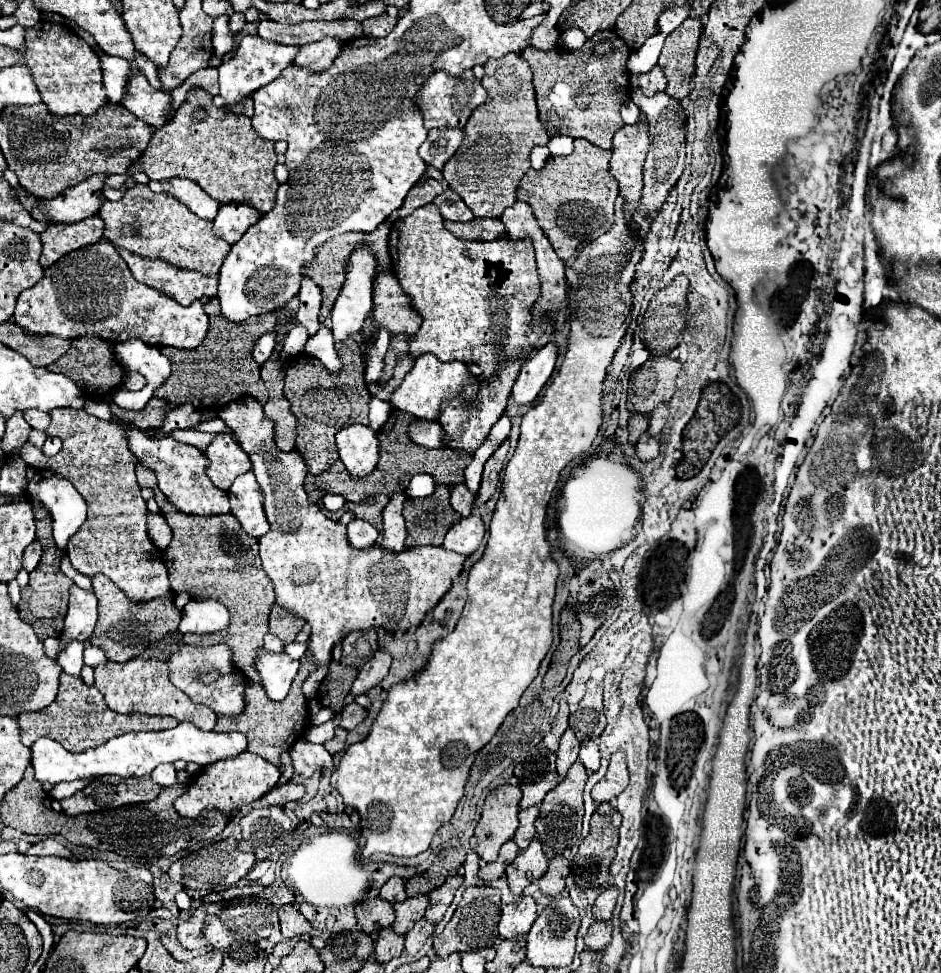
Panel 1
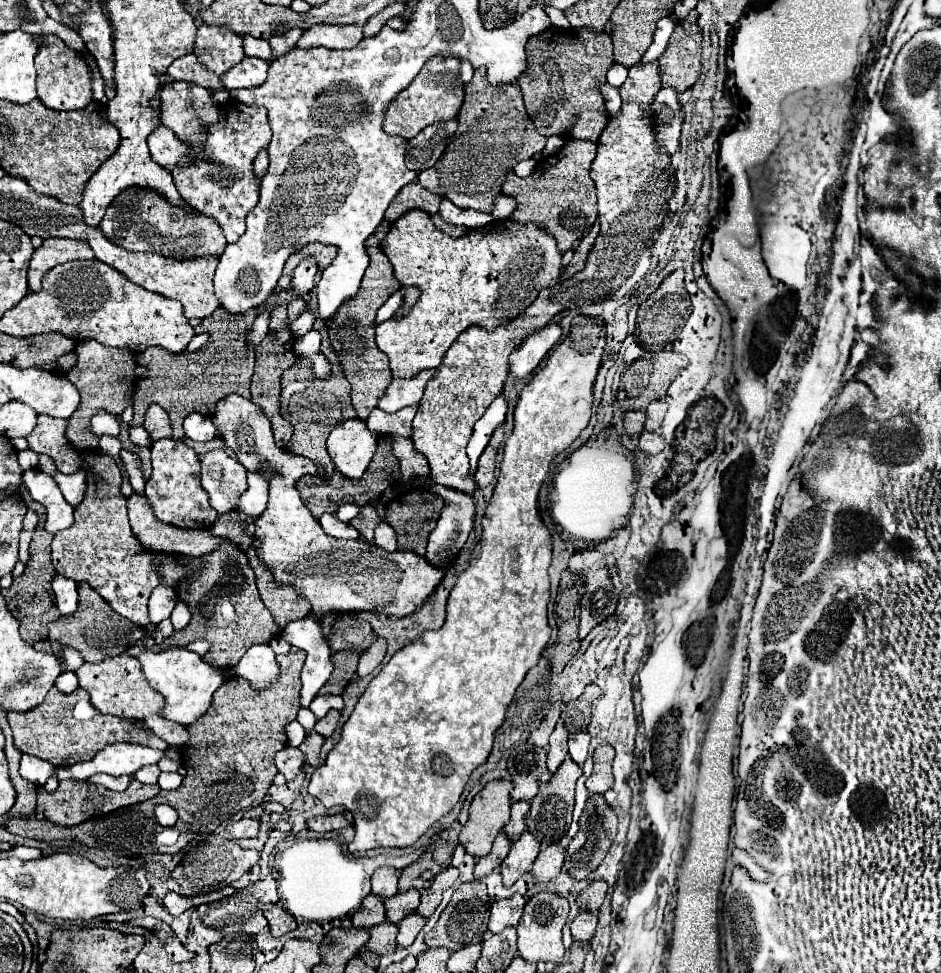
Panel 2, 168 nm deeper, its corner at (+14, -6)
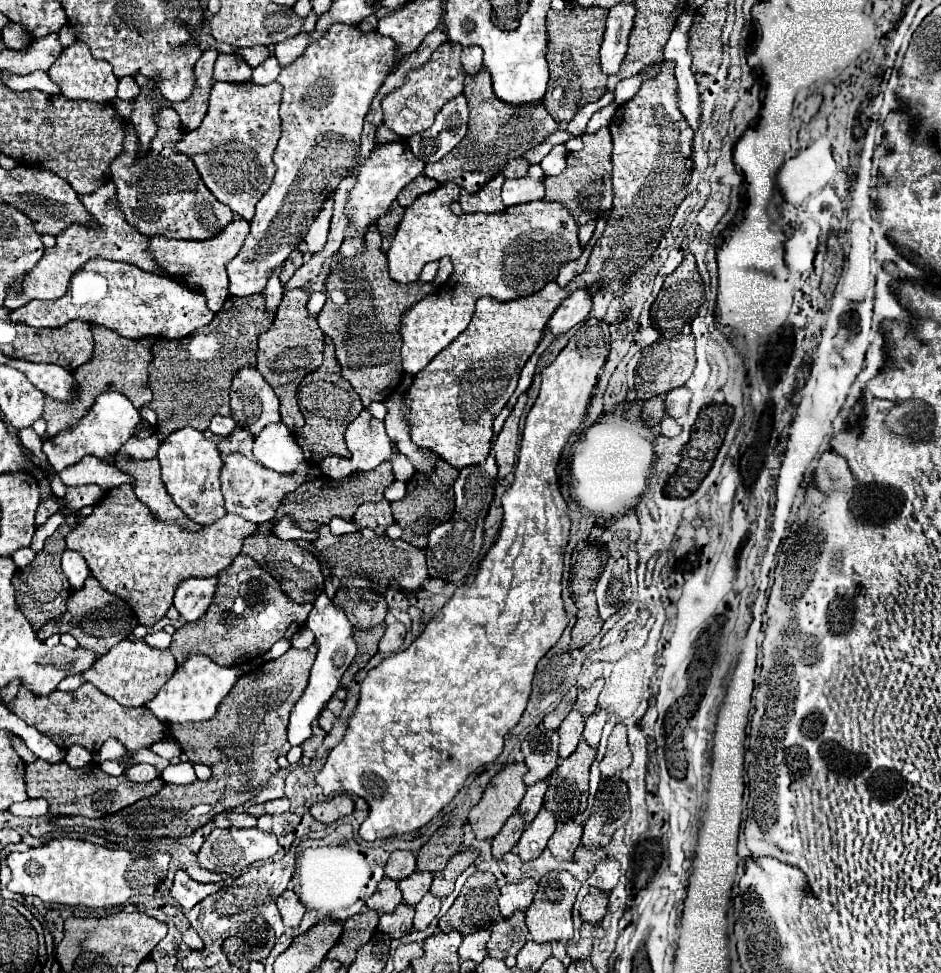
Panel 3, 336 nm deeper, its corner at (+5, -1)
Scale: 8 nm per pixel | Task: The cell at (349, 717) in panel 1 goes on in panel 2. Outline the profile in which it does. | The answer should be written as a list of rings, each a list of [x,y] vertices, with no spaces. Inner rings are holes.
[[[331,709],[323,719],[317,721],[315,731],[317,731],[319,735],[323,735],[323,737],[331,737],[333,731],[335,731],[335,727],[337,727],[337,723],[339,723],[339,717],[341,717],[341,713],[335,711],[335,709]]]

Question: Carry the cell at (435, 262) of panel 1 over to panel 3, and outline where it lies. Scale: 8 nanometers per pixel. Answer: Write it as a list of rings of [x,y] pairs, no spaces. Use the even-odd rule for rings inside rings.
[[[454,182],[440,184],[434,192],[418,196],[418,200],[406,208],[404,218],[398,226],[398,232],[386,252],[388,262],[388,274],[392,280],[400,284],[412,284],[420,278],[420,272],[424,264],[432,260],[440,260],[442,256],[450,256],[454,264],[454,272],[450,278],[440,286],[438,296],[424,298],[414,308],[404,312],[400,320],[400,334],[404,340],[402,346],[402,366],[404,370],[414,376],[418,370],[422,370],[436,354],[440,354],[460,332],[466,330],[466,326],[472,320],[474,304],[482,296],[492,296],[496,300],[516,300],[528,294],[538,292],[544,284],[554,282],[558,276],[558,270],[576,260],[582,252],[580,240],[578,240],[578,226],[570,212],[566,212],[564,204],[558,202],[526,202],[518,206],[508,206],[502,212],[496,214],[484,214],[484,212],[472,212],[472,214],[460,214],[456,216],[450,210],[450,204],[456,202],[460,196],[460,188]]]

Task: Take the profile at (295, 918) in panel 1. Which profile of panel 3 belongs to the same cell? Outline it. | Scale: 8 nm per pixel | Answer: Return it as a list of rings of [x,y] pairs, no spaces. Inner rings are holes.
[[[284,890],[280,894],[280,898],[276,900],[276,904],[282,914],[284,924],[288,928],[298,928],[302,922],[302,916],[304,916],[304,908],[302,908],[302,902],[298,900],[298,896],[292,890]]]

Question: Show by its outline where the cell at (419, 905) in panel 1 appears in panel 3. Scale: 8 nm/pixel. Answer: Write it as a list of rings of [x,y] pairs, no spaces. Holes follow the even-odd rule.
[[[416,870],[416,872],[412,872],[410,876],[406,876],[406,880],[400,880],[398,886],[400,886],[402,894],[404,894],[404,904],[416,906],[416,904],[422,900],[422,896],[430,890],[432,878],[434,878],[434,876],[432,876],[430,872],[420,872],[420,870]]]

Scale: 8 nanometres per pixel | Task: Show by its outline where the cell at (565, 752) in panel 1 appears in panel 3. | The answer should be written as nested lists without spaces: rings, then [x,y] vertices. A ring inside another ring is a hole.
[[[572,710],[558,728],[558,734],[560,734],[558,754],[560,754],[560,758],[568,758],[576,750],[576,746],[582,738],[582,730],[584,730],[584,716],[578,710]]]

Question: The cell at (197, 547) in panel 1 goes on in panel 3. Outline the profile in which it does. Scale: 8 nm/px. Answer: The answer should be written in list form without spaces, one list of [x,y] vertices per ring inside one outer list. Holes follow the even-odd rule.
[[[240,554],[240,556],[236,556],[236,560],[224,572],[218,574],[218,590],[214,594],[214,600],[212,600],[208,612],[200,620],[188,622],[186,626],[182,626],[172,636],[170,650],[176,656],[178,664],[184,664],[194,654],[204,654],[204,656],[208,656],[212,662],[216,662],[220,666],[246,664],[246,662],[252,662],[254,658],[262,656],[278,640],[292,640],[292,636],[304,626],[310,610],[312,610],[312,604],[296,604],[296,602],[292,602],[282,592],[278,580],[274,576],[270,576],[266,570],[262,570],[252,558]]]

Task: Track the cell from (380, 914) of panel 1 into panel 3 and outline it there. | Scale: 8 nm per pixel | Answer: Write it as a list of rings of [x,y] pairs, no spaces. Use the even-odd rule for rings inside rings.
[[[386,876],[380,880],[376,892],[370,896],[370,900],[366,900],[368,908],[386,914],[386,912],[394,912],[394,908],[402,902],[402,892],[398,888],[396,880],[388,880]]]

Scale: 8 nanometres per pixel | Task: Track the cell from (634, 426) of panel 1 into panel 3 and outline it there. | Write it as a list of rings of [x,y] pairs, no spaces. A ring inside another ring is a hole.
[[[658,396],[658,398],[650,398],[644,402],[644,408],[642,408],[642,422],[646,426],[658,426],[660,420],[664,418],[666,414],[666,406],[664,406],[664,396]]]

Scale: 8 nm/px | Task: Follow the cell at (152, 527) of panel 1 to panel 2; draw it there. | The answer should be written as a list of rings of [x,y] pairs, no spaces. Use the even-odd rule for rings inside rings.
[[[133,493],[127,499],[127,507],[129,507],[129,519],[131,519],[131,529],[133,535],[139,539],[139,543],[147,549],[147,551],[165,551],[169,555],[175,553],[183,553],[183,555],[205,555],[209,551],[213,551],[223,539],[221,537],[213,537],[207,529],[179,529],[173,525],[165,525],[161,521],[157,521],[157,517],[153,515],[153,509],[149,505],[149,501],[137,493]]]

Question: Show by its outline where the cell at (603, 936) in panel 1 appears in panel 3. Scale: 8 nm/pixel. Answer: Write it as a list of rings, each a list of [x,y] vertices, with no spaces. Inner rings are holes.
[[[590,888],[590,892],[586,894],[586,898],[582,900],[582,906],[580,906],[582,920],[590,922],[590,924],[598,924],[608,912],[606,904],[608,904],[608,894]]]

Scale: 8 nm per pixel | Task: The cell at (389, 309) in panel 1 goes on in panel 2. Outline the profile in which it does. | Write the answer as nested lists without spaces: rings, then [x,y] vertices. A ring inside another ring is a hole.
[[[401,287],[401,291],[403,291],[403,305],[393,313],[393,319],[399,319],[405,313],[409,313],[409,309],[415,305],[415,301],[419,297],[419,289],[417,287]]]

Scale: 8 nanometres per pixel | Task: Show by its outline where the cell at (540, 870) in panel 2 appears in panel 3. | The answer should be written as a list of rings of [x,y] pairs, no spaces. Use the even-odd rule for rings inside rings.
[[[574,822],[560,824],[552,838],[548,840],[548,850],[554,854],[556,860],[570,860],[574,850],[580,846],[582,826]]]

